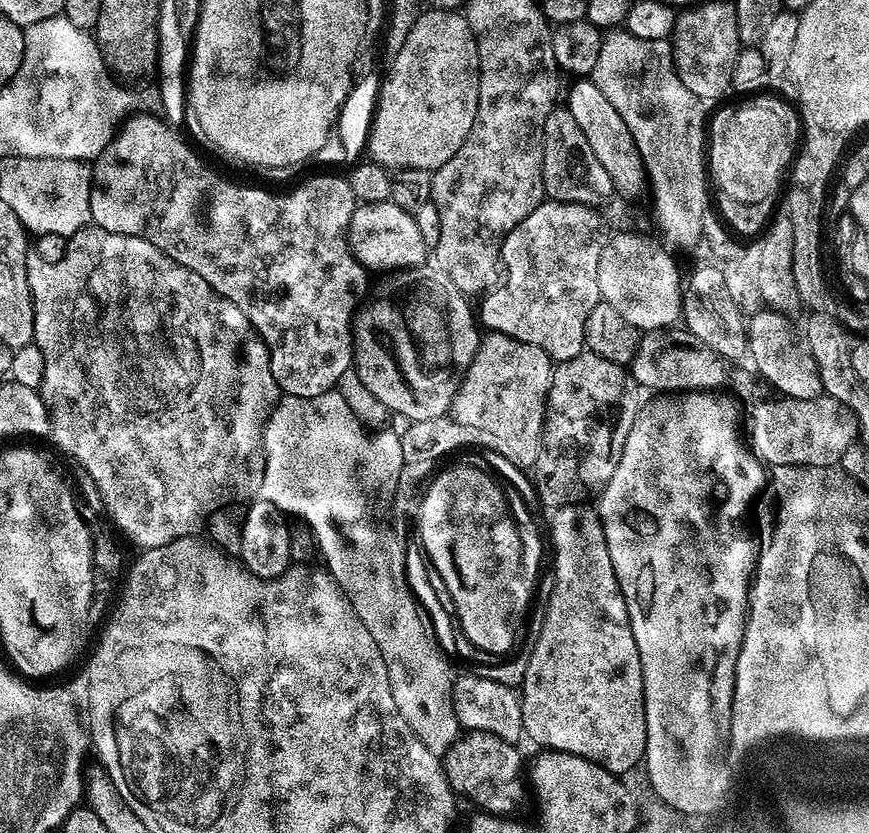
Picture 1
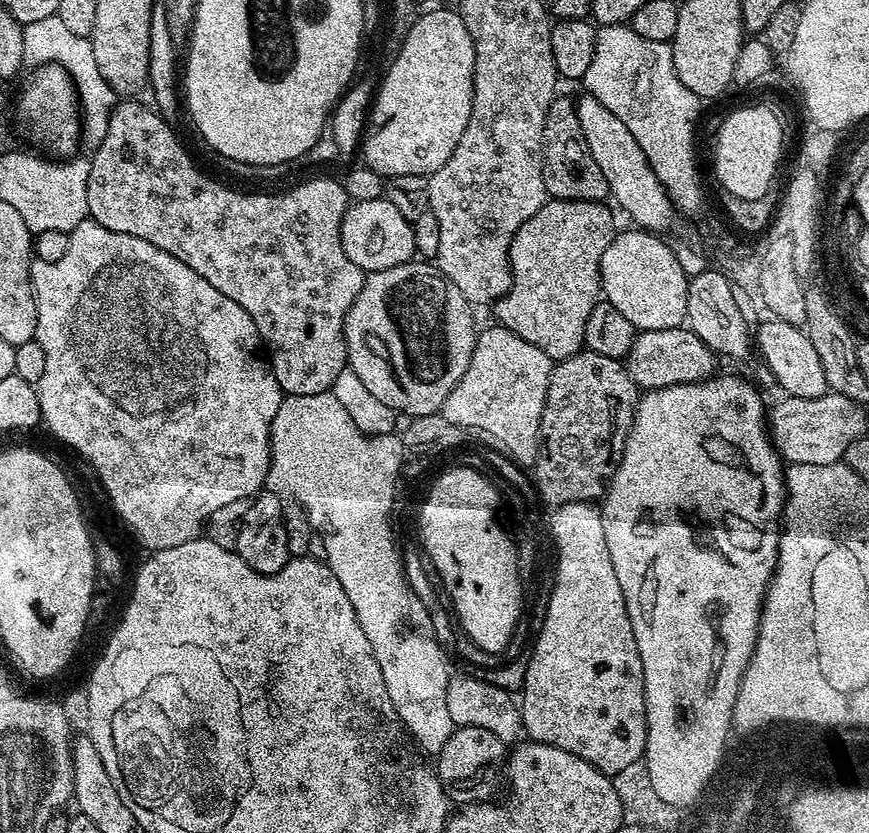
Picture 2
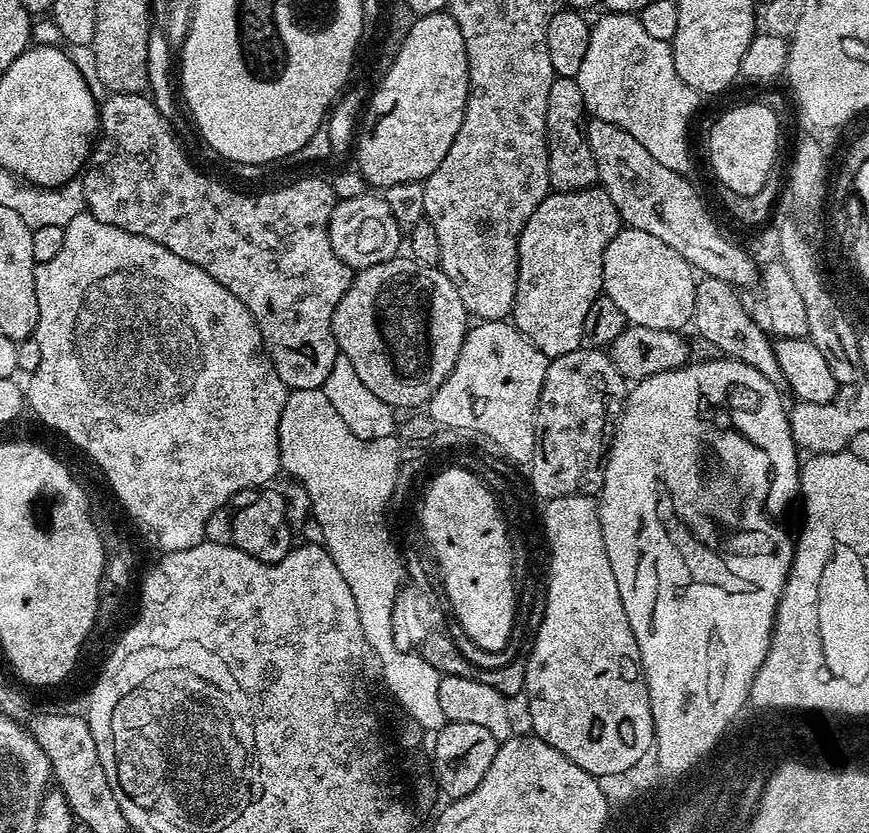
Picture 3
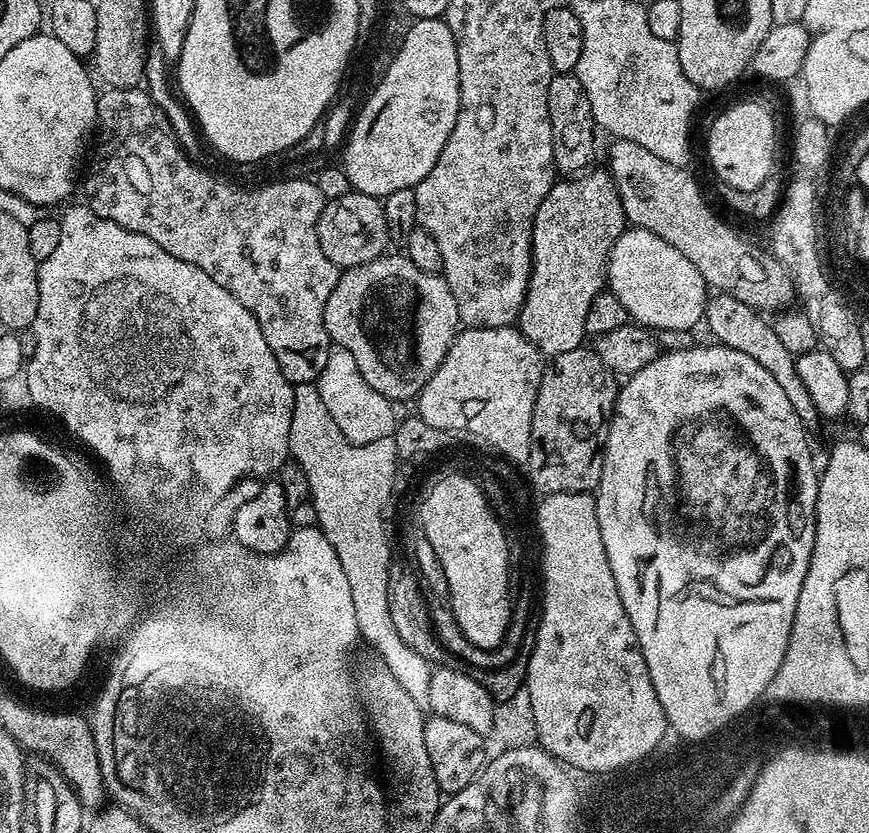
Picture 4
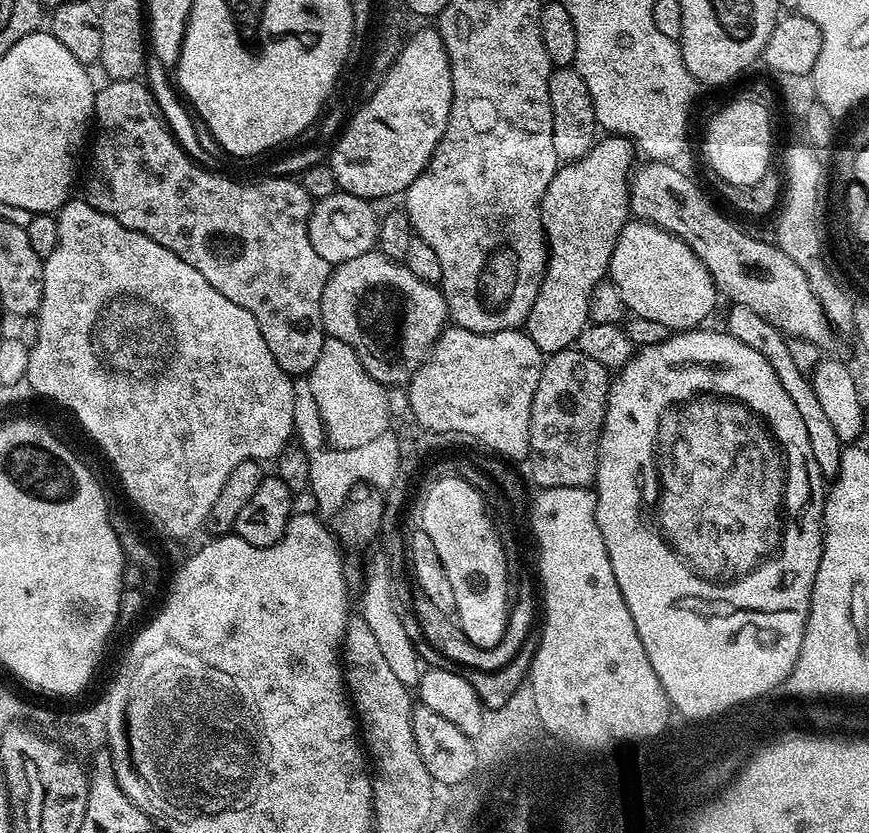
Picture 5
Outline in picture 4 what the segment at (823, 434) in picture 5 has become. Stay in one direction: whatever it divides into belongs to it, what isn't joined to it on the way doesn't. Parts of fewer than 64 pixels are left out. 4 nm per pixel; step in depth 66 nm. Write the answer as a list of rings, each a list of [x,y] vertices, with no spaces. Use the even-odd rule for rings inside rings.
[[[712,294],[709,295],[708,304],[704,308],[703,323],[708,324],[709,330],[712,331],[711,339],[715,343],[742,350],[742,354],[754,358],[758,366],[763,366],[774,377],[774,382],[778,382],[778,386],[786,390],[786,398],[790,398],[790,406],[794,406],[794,410],[800,415],[800,421],[806,426],[812,426],[812,423],[818,420],[818,413],[806,386],[802,386],[802,378],[798,378],[794,355],[782,346],[773,325],[763,319],[767,320],[757,309],[746,306],[746,302],[738,302],[738,298]]]

